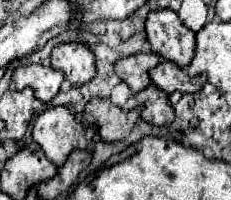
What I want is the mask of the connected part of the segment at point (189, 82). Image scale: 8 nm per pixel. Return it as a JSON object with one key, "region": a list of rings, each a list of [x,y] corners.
{"region":[[[163,60],[163,62],[159,62],[159,66],[151,68],[149,76],[151,76],[153,84],[167,94],[171,94],[175,90],[179,90],[183,94],[185,92],[199,92],[203,88],[203,84],[207,82],[207,74],[199,74],[193,78],[169,60]]]}

